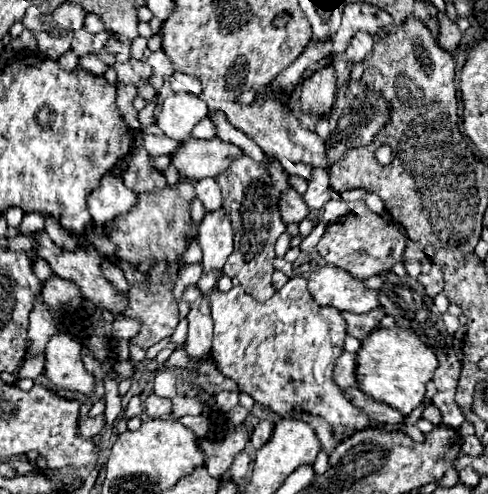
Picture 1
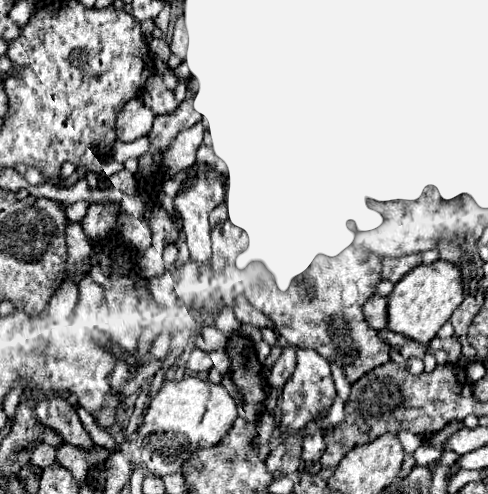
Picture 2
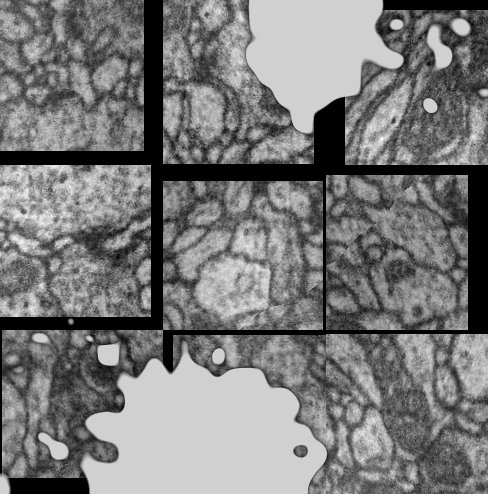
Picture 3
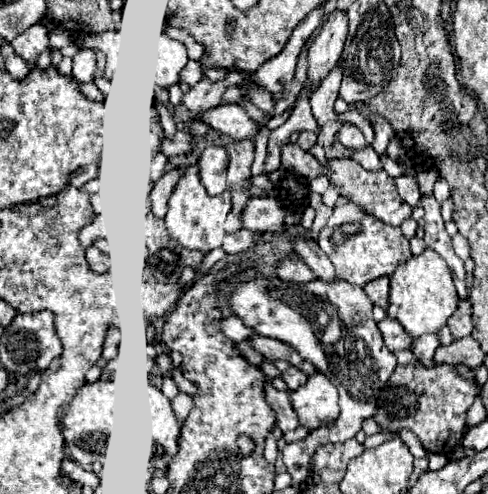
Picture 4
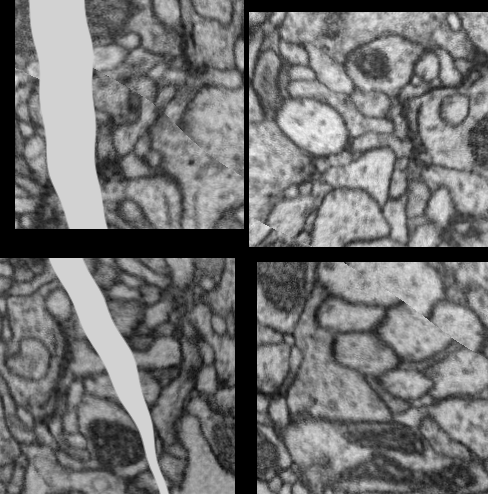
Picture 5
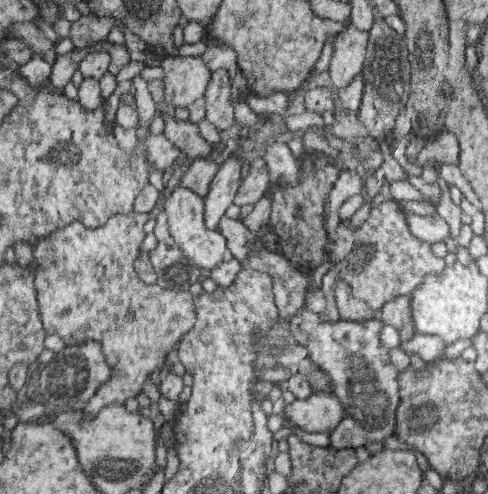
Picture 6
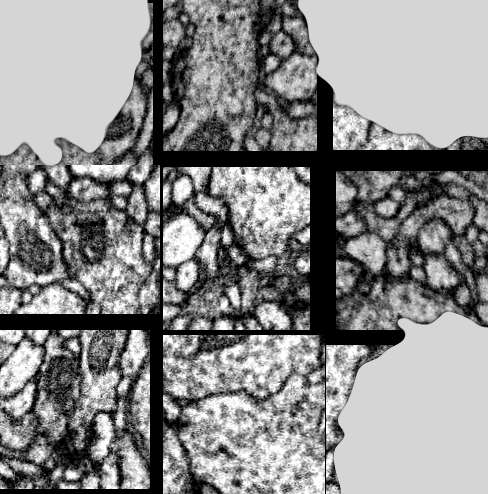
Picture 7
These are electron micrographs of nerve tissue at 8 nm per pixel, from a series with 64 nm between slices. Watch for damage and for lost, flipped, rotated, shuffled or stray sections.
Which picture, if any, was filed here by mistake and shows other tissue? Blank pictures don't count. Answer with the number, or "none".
5

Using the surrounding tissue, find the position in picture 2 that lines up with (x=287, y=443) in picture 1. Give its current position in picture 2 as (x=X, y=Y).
(x=306, y=376)

